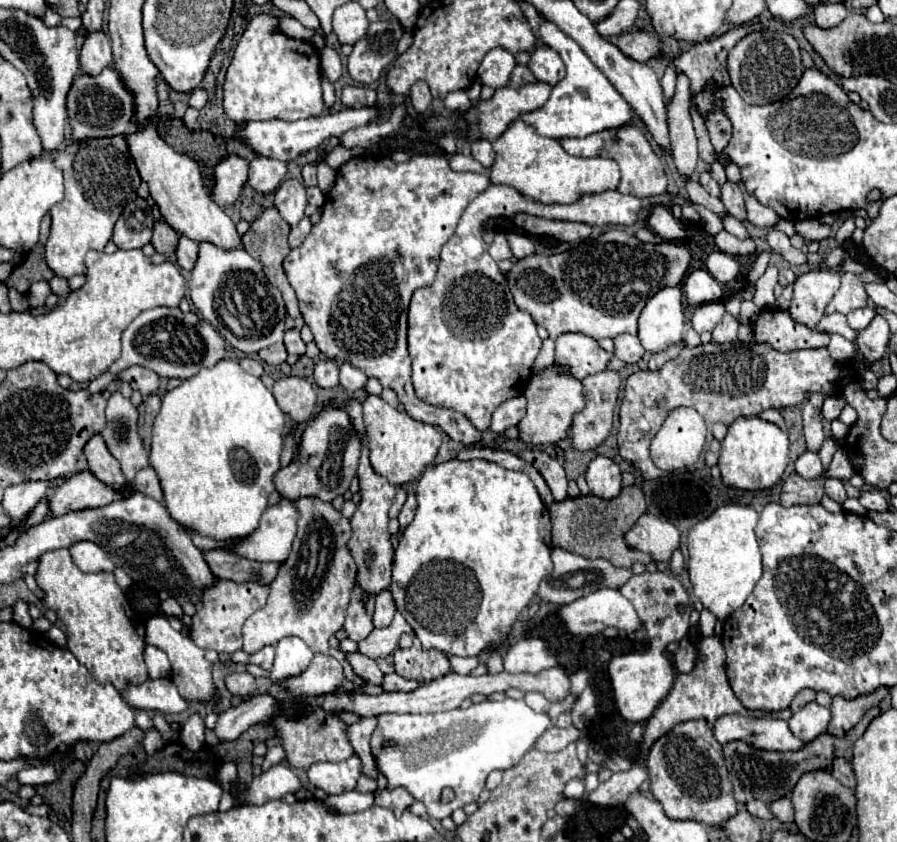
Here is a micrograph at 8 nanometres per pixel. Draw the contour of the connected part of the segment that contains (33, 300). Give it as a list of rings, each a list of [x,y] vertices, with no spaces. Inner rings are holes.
[[[39,281],[39,283],[33,283],[29,293],[27,293],[27,299],[29,299],[29,305],[31,307],[43,307],[45,305],[45,299],[51,295],[51,287],[47,281]]]

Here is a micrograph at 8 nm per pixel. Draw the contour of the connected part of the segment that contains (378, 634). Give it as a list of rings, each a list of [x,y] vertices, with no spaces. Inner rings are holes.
[[[397,611],[397,615],[393,617],[393,621],[391,621],[389,627],[385,627],[385,629],[373,629],[367,639],[359,641],[359,651],[365,653],[365,655],[369,655],[371,659],[387,657],[387,655],[391,655],[397,649],[399,637],[403,633],[411,633],[413,635],[413,629],[403,619],[403,615]]]

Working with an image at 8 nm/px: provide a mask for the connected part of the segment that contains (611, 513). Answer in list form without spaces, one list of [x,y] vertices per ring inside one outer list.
[[[637,485],[623,487],[621,495],[609,501],[599,499],[595,495],[579,495],[575,499],[567,499],[561,503],[555,501],[547,507],[553,523],[553,547],[563,547],[565,551],[571,551],[589,559],[601,557],[613,563],[615,567],[625,567],[625,569],[631,569],[633,563],[637,561],[647,565],[653,559],[647,553],[627,547],[623,541],[625,531],[635,525],[635,521],[645,513],[645,507],[647,505],[645,505],[643,491]]]

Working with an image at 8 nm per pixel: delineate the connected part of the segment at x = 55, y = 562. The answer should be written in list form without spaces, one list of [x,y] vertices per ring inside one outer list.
[[[55,549],[55,551],[45,551],[39,557],[39,569],[35,577],[37,577],[37,585],[45,591],[43,603],[49,609],[53,609],[67,627],[67,649],[79,659],[79,663],[83,663],[89,669],[89,673],[97,683],[111,683],[121,693],[123,687],[131,687],[131,683],[139,685],[149,679],[147,667],[143,663],[144,621],[134,613],[125,592],[117,587],[115,577],[111,573],[101,573],[101,575],[83,573],[79,571],[79,567],[75,567],[69,549]]]

